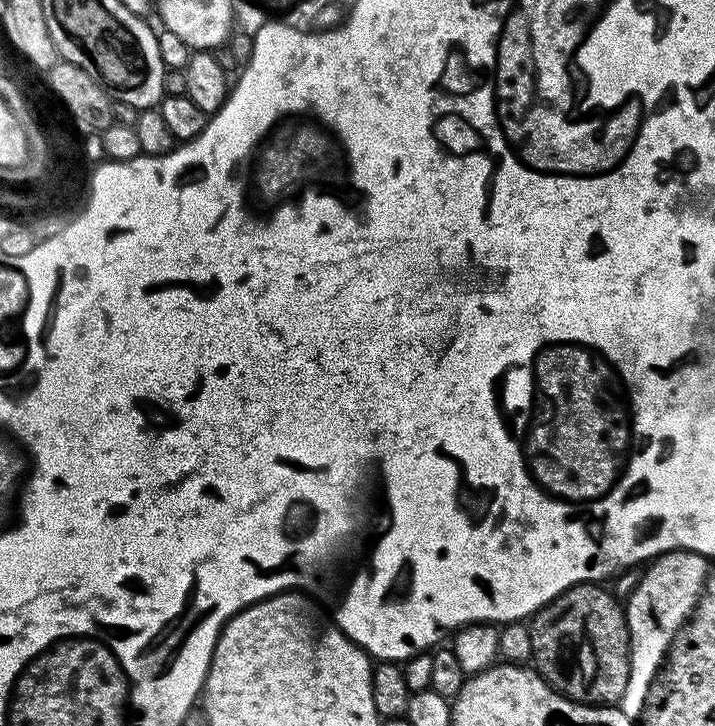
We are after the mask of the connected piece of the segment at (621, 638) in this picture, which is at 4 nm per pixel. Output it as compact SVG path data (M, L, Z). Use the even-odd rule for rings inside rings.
M596 582L575 584L531 617L528 644L541 678L581 704L619 705L630 678L628 617L623 603Z

